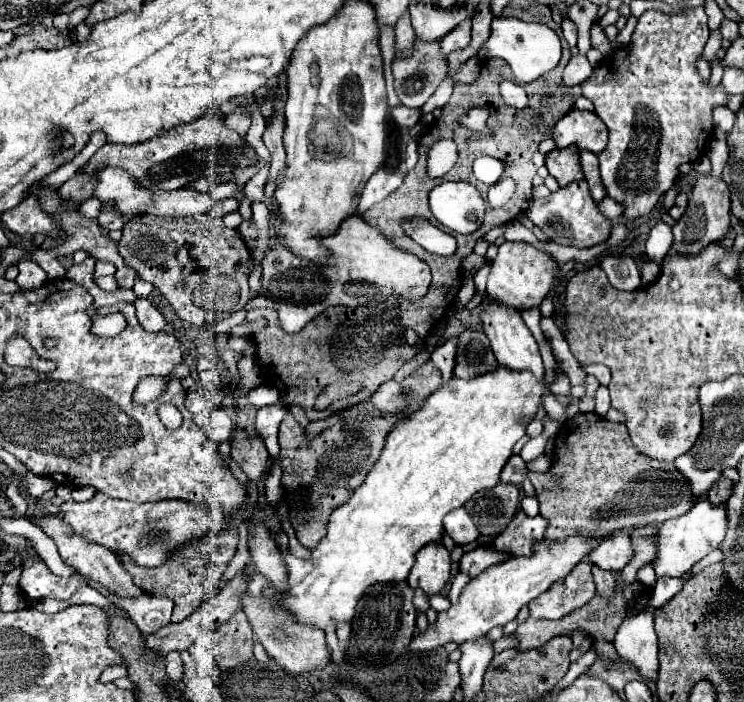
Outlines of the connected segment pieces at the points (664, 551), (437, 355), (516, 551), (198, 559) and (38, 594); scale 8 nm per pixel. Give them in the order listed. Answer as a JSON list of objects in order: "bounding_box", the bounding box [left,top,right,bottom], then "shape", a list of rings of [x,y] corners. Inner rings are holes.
[{"bounding_box":[650,498,726,576],"shape":[[[706,498],[698,500],[690,512],[686,512],[680,518],[666,520],[660,526],[660,534],[656,540],[656,556],[650,562],[656,570],[656,576],[682,576],[686,574],[692,564],[702,560],[706,554],[718,548],[718,544],[724,540],[724,528],[726,528],[726,508],[724,504],[712,506]]]},{"bounding_box":[430,336,458,384],"shape":[[[458,336],[446,340],[442,346],[438,346],[432,352],[430,362],[442,376],[442,384],[448,384],[448,380],[454,376],[454,358],[456,358],[456,348],[458,348]]]},{"bounding_box":[492,512,546,556],"shape":[[[518,512],[514,520],[510,522],[508,530],[498,534],[492,542],[492,548],[496,552],[506,552],[510,556],[520,556],[520,554],[532,554],[532,542],[542,540],[546,530],[546,520],[542,516],[528,518],[526,514]]]},{"bounding_box":[118,526,238,622],"shape":[[[228,526],[222,532],[208,534],[204,540],[186,544],[182,550],[178,550],[172,556],[170,562],[162,564],[160,568],[138,568],[124,554],[118,556],[118,558],[124,562],[126,570],[132,574],[134,584],[138,584],[140,588],[150,592],[152,596],[166,596],[166,598],[174,600],[174,604],[178,604],[178,622],[182,622],[198,606],[202,606],[202,603],[206,600],[206,588],[218,586],[228,562],[236,554],[236,546],[238,546],[238,530],[236,530],[236,526]]]},{"bounding_box":[20,554,88,600],"shape":[[[38,554],[24,560],[20,590],[30,600],[40,600],[40,598],[70,600],[70,596],[82,586],[88,586],[86,578],[82,574],[74,574],[70,578],[56,576],[54,572],[48,570],[48,566],[42,562],[42,558]]]}]

